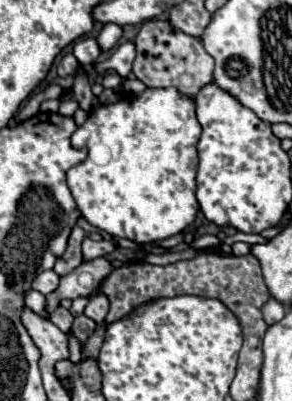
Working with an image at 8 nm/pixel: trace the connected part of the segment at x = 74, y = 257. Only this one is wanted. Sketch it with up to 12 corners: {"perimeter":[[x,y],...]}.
{"perimeter":[[75,225],[53,271],[63,277],[83,263],[85,231]]}

